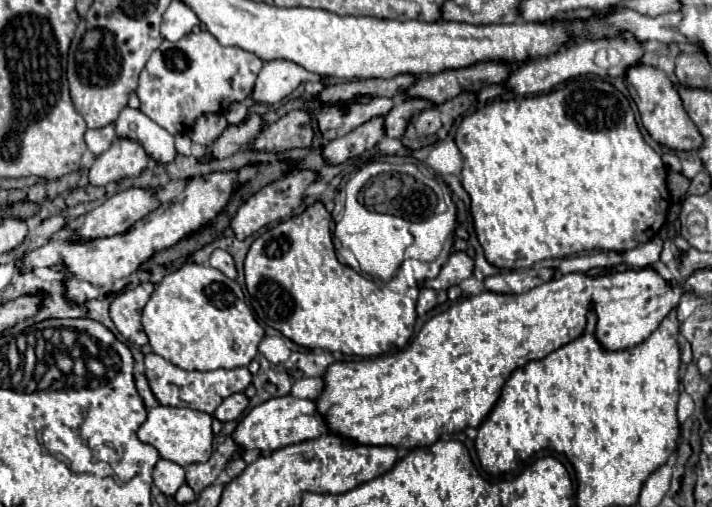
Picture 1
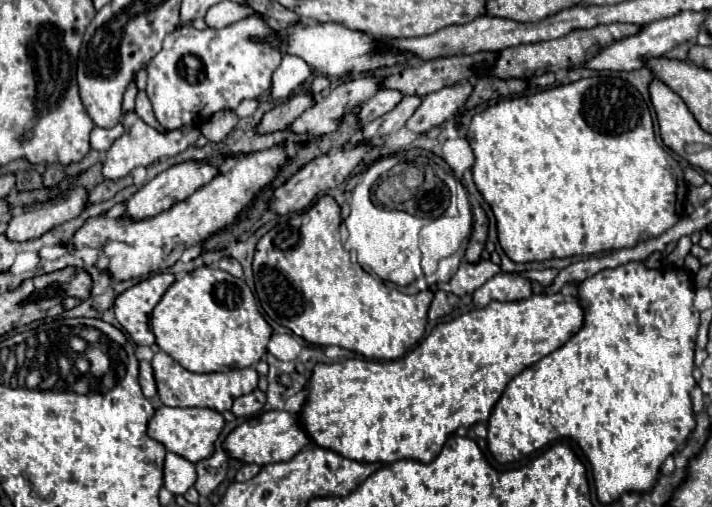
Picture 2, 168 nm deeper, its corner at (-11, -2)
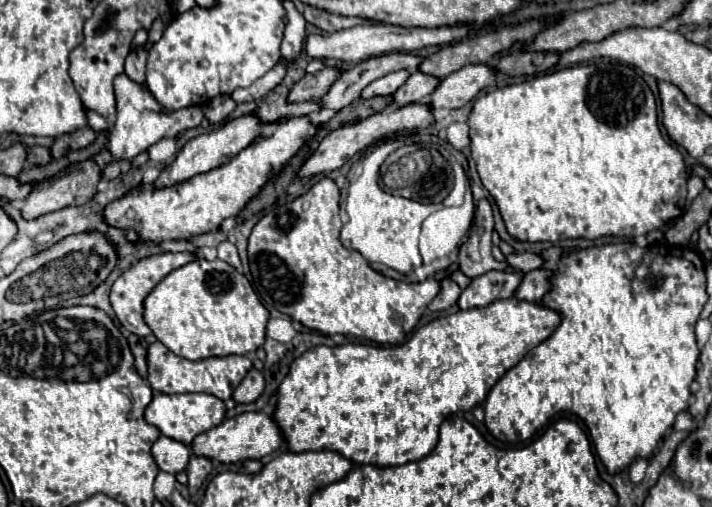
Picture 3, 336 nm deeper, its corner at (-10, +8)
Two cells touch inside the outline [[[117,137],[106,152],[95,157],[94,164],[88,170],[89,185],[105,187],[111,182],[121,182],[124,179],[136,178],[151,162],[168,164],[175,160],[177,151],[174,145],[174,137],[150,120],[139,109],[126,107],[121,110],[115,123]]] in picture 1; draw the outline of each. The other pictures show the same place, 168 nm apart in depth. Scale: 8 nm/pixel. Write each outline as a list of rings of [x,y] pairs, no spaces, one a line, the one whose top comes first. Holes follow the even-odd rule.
[[[126,105],[116,120],[115,132],[117,137],[131,138],[140,142],[151,162],[168,164],[177,156],[173,135],[150,120],[139,109],[129,108]]]
[[[116,137],[106,152],[95,157],[88,170],[89,185],[105,187],[111,182],[136,178],[151,164],[151,158],[140,142]]]

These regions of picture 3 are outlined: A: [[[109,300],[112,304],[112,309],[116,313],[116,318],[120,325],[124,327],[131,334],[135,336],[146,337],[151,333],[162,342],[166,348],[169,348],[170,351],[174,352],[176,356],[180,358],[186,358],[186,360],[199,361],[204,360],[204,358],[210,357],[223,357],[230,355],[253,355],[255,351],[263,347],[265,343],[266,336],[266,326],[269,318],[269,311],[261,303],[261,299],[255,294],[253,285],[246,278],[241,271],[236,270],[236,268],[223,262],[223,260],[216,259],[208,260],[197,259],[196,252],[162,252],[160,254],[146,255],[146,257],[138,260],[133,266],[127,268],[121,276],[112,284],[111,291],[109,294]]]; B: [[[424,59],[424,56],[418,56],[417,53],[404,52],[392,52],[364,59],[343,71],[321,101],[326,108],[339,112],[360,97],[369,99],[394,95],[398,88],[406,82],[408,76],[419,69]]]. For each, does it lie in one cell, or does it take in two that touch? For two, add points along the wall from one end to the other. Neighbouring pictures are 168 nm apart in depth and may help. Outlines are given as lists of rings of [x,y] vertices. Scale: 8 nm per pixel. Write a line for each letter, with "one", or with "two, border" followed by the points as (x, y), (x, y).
A: two, border (197, 259), (172, 269), (144, 298), (142, 317), (151, 332)
B: two, border (411, 72), (405, 68), (390, 71), (374, 79), (360, 93), (361, 96)

